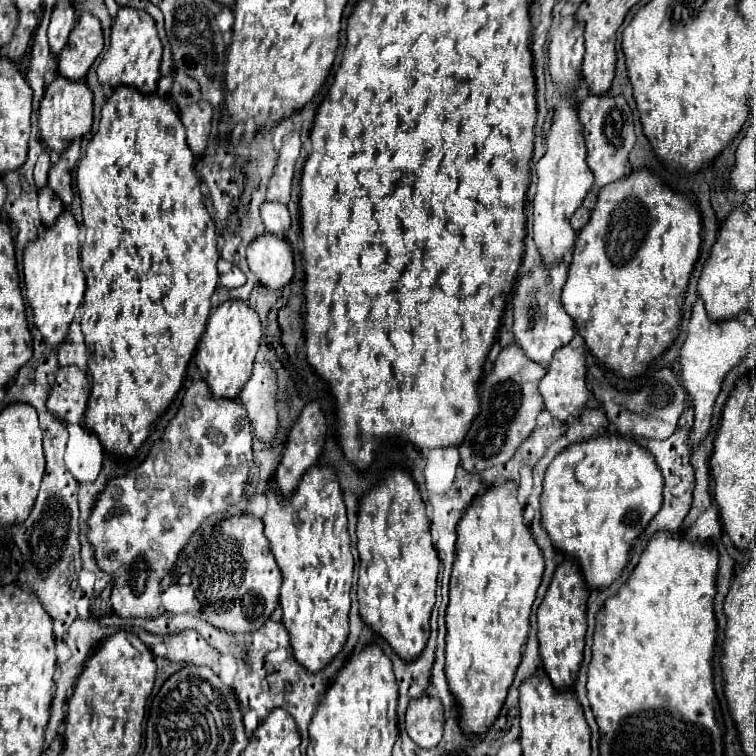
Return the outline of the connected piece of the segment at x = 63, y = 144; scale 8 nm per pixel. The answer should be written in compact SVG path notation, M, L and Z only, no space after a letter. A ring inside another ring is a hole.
M57 76L45 90L45 96L39 106L39 134L45 146L57 154L61 154L73 140L83 138L93 124L93 92L85 80L73 82L65 76Z

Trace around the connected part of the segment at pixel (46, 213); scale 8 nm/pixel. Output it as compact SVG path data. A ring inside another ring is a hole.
M49 186L39 190L39 212L45 226L51 224L59 216L59 212L63 212L63 202L53 194Z

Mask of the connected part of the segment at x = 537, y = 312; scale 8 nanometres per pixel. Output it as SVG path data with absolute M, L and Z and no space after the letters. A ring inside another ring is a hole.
M563 262L559 266L551 266L551 270L547 270L547 266L537 264L529 274L519 280L517 292L513 296L515 340L531 360L543 366L549 366L553 352L561 346L567 346L575 336L575 324L561 304L561 288L565 284L565 278L567 266Z

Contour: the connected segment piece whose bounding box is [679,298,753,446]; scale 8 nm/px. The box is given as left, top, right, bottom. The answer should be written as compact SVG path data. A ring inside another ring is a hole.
M701 298L695 302L693 316L689 320L689 332L679 352L681 378L695 408L695 424L693 424L693 434L691 434L693 446L697 446L699 438L705 438L707 434L707 426L711 424L711 410L713 410L715 398L721 392L721 384L727 372L739 364L739 360L747 354L747 348L751 344L753 344L753 334L743 322L739 322L737 318L725 320L725 322L711 322Z

